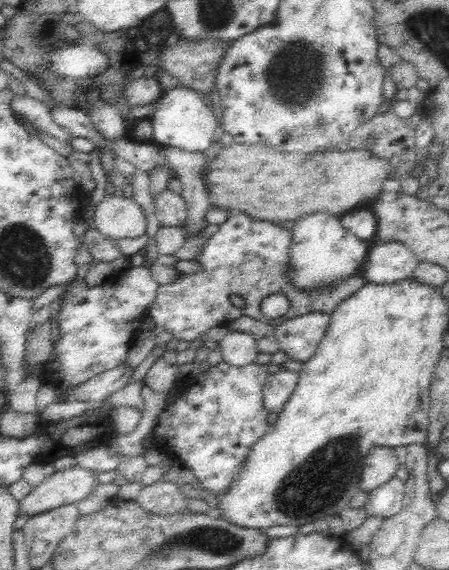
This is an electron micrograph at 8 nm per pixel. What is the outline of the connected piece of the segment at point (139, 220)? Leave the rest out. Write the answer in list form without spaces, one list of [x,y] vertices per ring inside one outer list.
[[[118,192],[106,196],[96,206],[92,225],[109,239],[120,240],[146,233],[147,221],[142,208],[133,199],[127,200]]]

